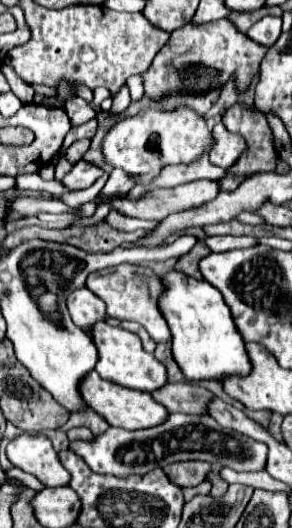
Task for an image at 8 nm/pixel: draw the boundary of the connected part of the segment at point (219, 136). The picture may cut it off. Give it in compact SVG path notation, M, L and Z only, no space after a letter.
M217 124L213 128L213 140L215 140L215 144L209 154L209 160L215 166L229 168L229 166L233 166L233 162L237 162L241 152L245 152L245 140L239 134L227 132L227 128L223 124Z

